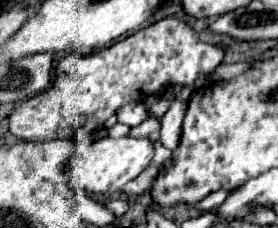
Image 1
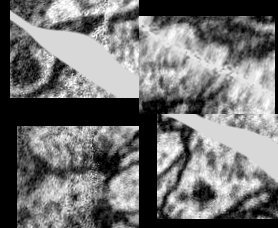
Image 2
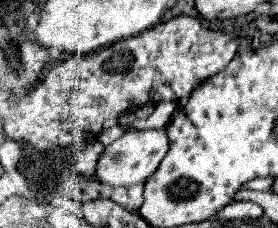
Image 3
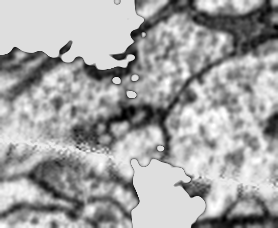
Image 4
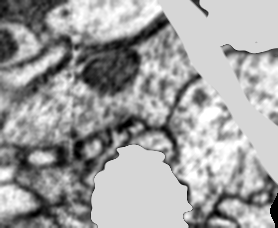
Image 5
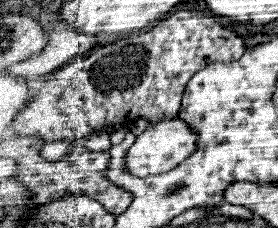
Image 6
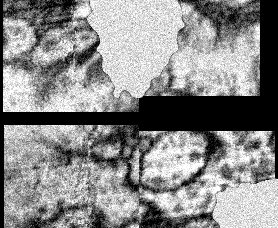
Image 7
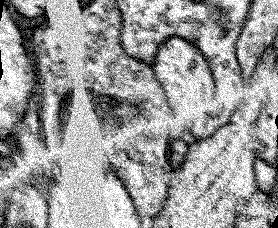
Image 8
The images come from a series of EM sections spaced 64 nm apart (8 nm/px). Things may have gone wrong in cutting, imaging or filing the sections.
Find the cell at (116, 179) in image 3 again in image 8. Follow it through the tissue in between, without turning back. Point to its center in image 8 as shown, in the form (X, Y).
(187, 74)

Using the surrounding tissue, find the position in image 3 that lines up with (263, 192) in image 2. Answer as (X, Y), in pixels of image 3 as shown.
(250, 181)

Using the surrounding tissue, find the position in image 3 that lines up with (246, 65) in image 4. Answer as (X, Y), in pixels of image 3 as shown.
(253, 66)

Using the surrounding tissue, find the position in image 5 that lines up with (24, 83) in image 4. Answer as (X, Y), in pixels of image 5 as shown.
(29, 86)

